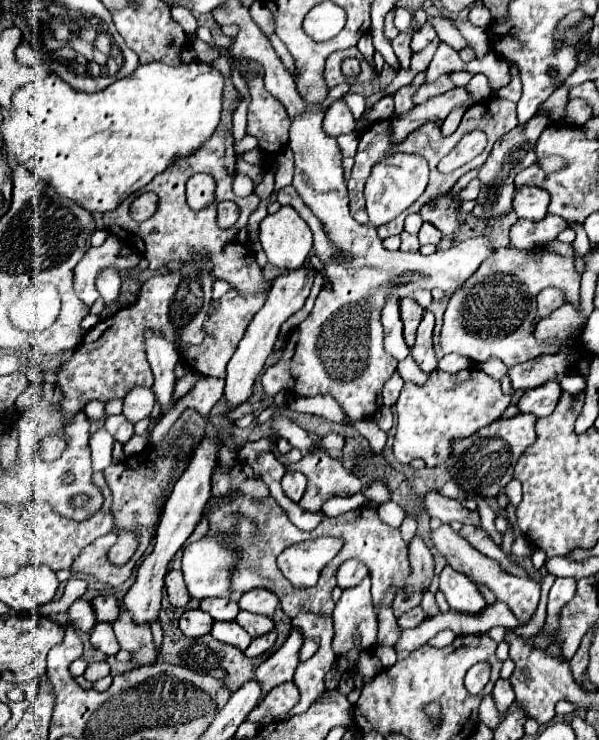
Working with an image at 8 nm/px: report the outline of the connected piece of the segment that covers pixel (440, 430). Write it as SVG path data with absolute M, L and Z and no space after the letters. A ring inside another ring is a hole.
M467 368L457 374L433 370L427 384L417 386L407 382L395 404L397 430L393 454L399 462L407 464L413 458L423 458L427 466L437 466L449 460L451 440L473 436L479 428L495 422L509 406L511 396L501 392L501 382L487 376L479 368Z

